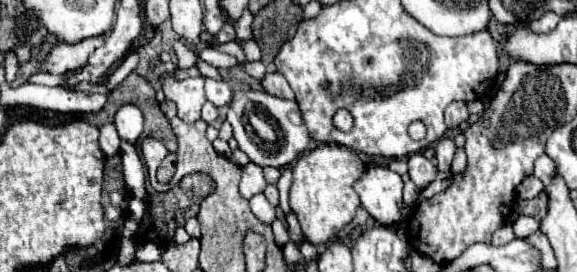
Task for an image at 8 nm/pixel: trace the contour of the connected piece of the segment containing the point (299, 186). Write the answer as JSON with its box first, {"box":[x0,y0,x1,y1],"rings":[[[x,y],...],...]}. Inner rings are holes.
{"box":[290,144,366,246],"rings":[[[322,144],[308,154],[300,156],[294,166],[294,182],[290,188],[290,208],[296,214],[304,238],[314,246],[328,244],[340,228],[344,228],[356,214],[360,198],[352,184],[364,174],[366,164],[356,152],[338,146]]]}

